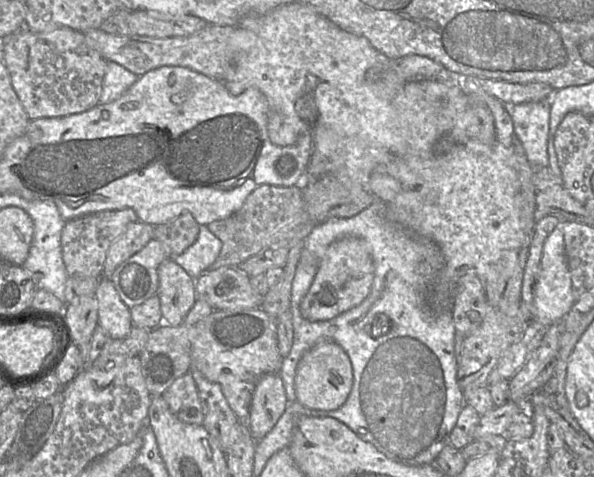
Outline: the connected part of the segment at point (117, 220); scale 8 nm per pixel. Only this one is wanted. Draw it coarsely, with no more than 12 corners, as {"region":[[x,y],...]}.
{"region":[[131,208],[66,220],[68,276],[102,277],[109,247],[139,218]]}

